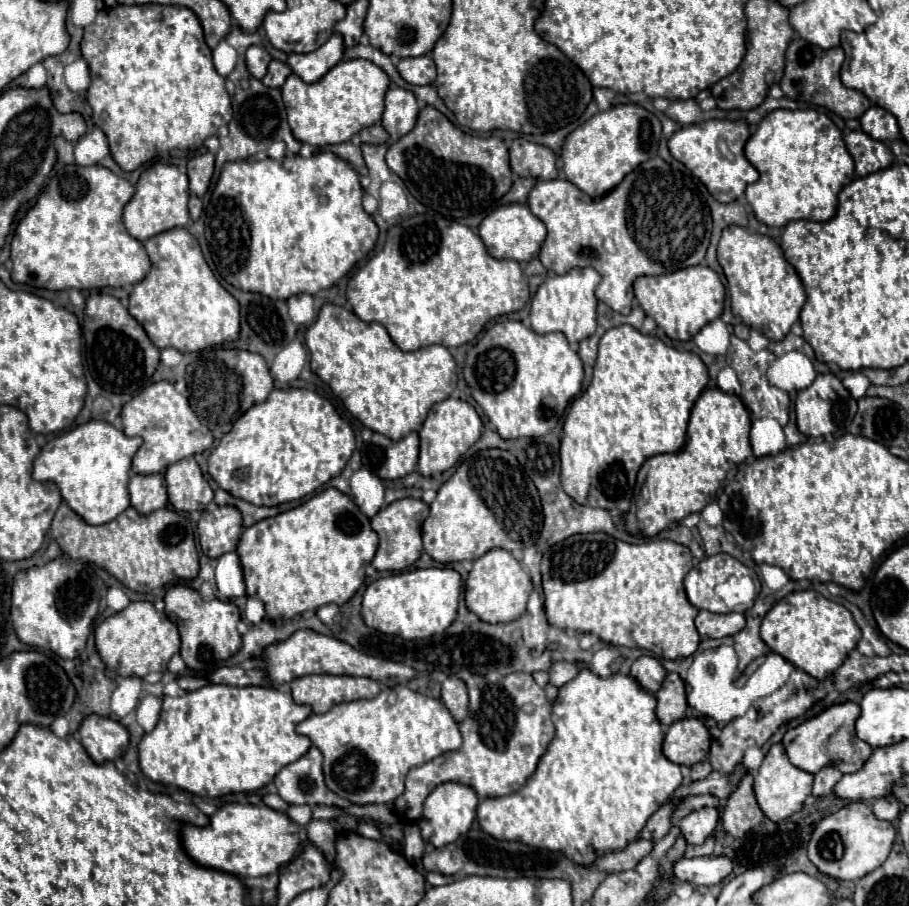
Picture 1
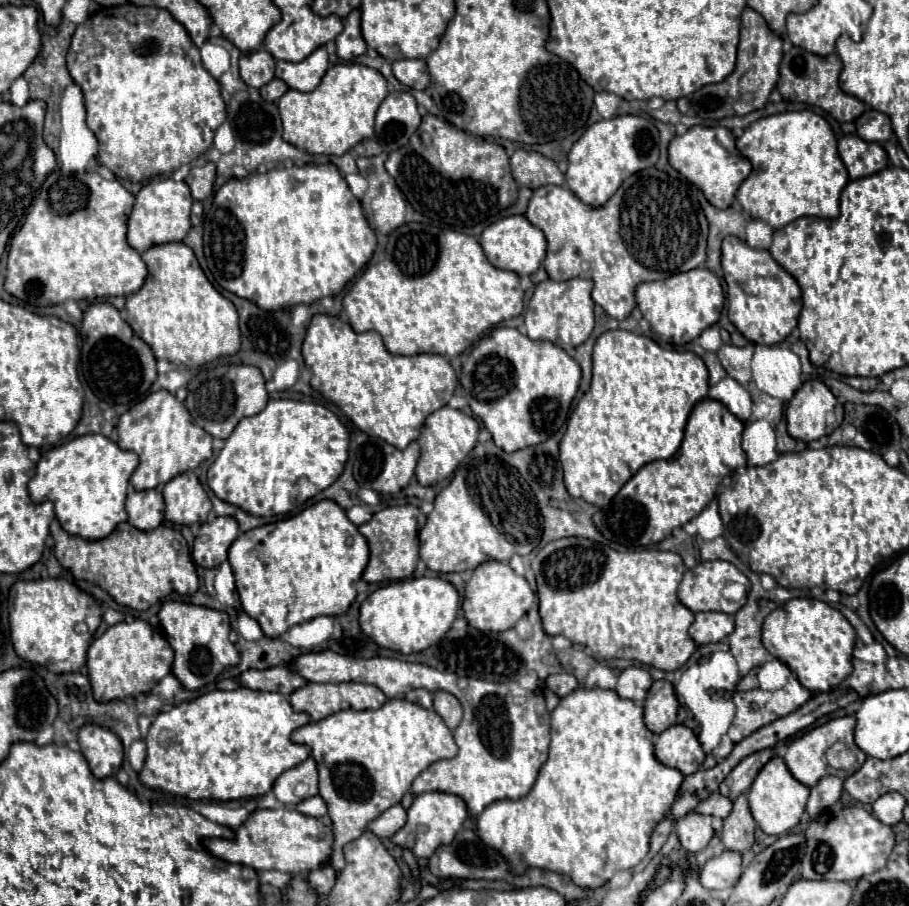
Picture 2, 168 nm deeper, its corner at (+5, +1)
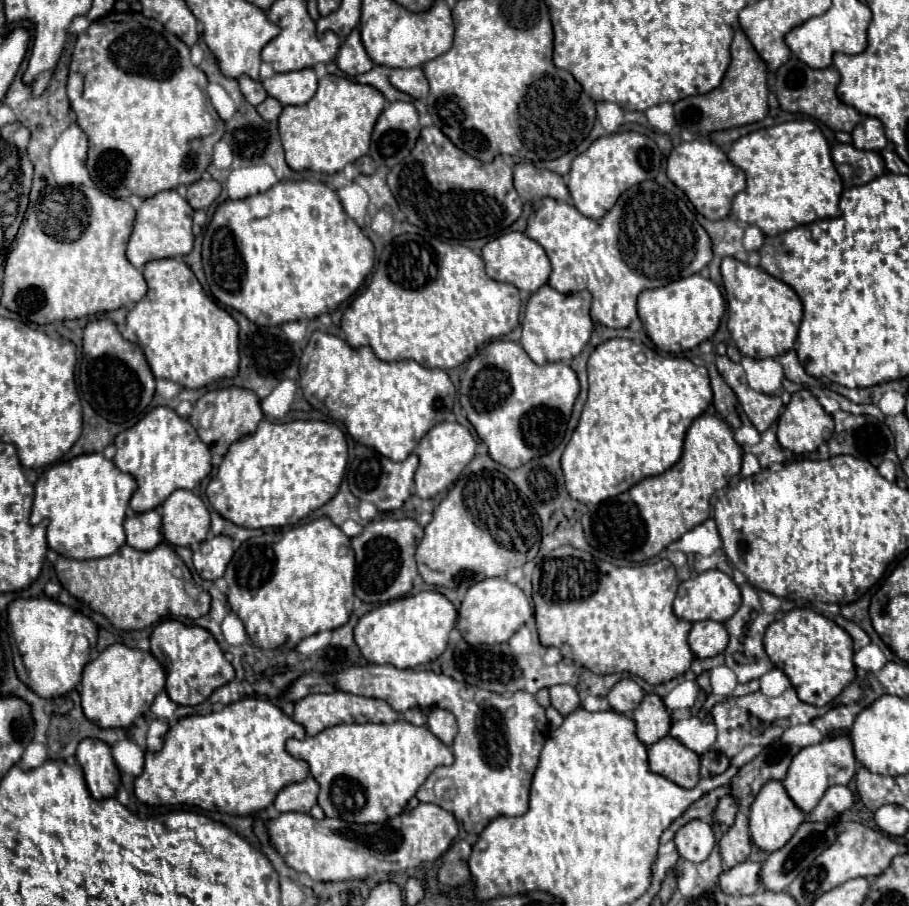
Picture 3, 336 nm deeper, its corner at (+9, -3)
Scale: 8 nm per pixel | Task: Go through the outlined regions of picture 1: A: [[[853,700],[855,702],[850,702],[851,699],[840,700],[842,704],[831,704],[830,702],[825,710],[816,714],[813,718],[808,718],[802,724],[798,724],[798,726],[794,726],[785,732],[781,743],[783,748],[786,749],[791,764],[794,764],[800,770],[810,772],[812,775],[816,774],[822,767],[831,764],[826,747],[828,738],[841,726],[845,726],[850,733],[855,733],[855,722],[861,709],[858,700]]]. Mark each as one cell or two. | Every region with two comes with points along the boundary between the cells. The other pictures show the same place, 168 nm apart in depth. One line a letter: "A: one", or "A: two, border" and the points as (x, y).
A: one

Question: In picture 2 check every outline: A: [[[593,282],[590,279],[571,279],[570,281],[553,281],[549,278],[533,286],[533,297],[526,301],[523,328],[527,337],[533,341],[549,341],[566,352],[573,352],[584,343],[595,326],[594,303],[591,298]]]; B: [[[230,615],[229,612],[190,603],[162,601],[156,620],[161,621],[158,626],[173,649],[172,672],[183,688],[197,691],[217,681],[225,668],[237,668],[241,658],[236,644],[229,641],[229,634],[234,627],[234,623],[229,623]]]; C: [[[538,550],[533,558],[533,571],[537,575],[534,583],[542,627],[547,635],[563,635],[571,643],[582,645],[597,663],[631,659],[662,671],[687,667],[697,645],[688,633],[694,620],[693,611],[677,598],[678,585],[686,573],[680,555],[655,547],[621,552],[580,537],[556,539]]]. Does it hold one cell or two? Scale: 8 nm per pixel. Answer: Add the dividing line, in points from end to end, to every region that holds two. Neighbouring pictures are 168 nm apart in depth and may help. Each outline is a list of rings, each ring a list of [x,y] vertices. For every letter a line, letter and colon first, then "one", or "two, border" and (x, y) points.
A: one
B: one
C: one

